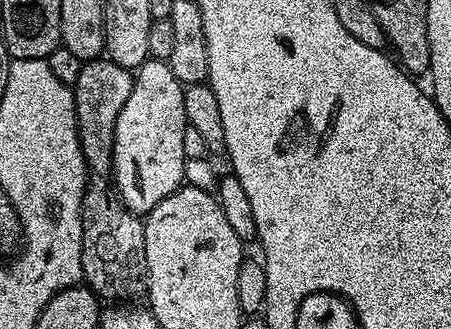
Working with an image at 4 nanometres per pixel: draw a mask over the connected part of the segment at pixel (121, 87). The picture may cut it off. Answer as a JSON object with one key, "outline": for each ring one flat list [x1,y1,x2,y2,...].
{"outline":[[102,56,86,61,79,72,79,80,71,87,77,113,79,144,87,171,81,205,81,276,84,285,98,299,110,298,109,302,113,304,129,304,144,299,149,288,145,223,122,204,113,181,115,122,119,120,119,112,123,112,123,104,127,104,127,96,131,96,134,77,134,71,115,64,108,56]]}

